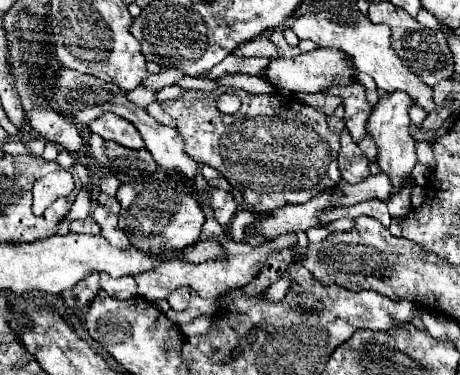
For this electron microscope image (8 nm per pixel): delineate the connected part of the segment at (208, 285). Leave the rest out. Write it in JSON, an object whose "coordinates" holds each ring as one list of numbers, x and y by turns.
{"coordinates":[[294,232,290,236,280,236,280,240,266,242,258,248,254,248,246,242,234,244,234,242,224,240,224,252,228,252,228,256,224,256,224,260,208,260,204,264,188,264,188,260,180,260,180,256,172,256,172,260,164,260,164,264,156,264,156,268,134,276,138,282,138,296,144,296,144,300,156,300,156,298,166,298,174,288,190,286,190,288,194,288,194,292,200,298,218,298,224,292,228,292,232,288,242,288,252,278,256,278,258,270,264,266,270,252,282,250,282,248,292,248,296,242,298,240,296,240]]}

